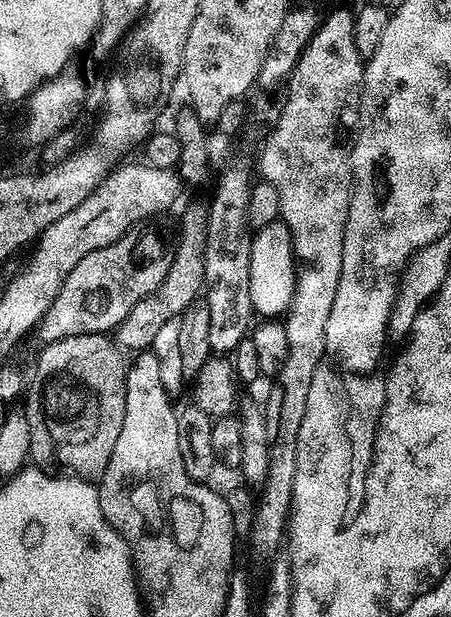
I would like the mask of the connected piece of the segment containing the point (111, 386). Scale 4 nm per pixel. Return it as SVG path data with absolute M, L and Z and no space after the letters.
M98 332L53 340L44 343L42 347L43 353L35 364L35 373L32 376L30 373L29 383L25 388L30 459L39 466L56 464L59 467L56 469L78 476L80 480L98 482L105 474L105 466L109 466L117 434L121 434L121 422L125 422L128 365L125 363L124 353L106 335Z

